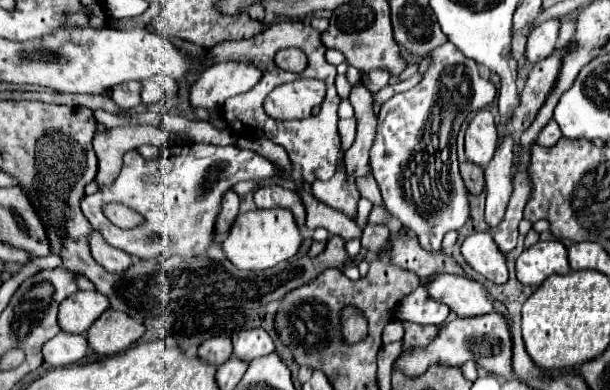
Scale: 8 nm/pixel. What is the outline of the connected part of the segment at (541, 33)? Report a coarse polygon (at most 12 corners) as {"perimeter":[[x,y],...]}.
{"perimeter":[[558,19],[528,35],[524,61],[538,63],[556,49]]}

